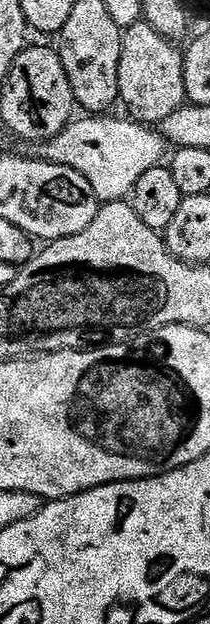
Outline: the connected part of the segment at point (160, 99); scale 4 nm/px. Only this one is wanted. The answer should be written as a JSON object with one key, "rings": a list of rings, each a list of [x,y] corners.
{"rings":[[[141,21],[123,32],[119,63],[119,91],[121,102],[131,107],[129,116],[149,127],[159,126],[178,109],[184,107],[184,53],[179,46],[166,40],[150,25]]]}

